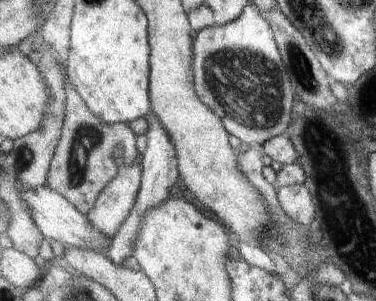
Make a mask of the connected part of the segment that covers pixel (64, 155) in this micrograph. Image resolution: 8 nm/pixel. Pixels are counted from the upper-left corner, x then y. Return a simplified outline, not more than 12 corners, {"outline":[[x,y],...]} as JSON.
{"outline":[[67,77],[49,186],[82,213],[138,157],[127,123],[102,121]]}

